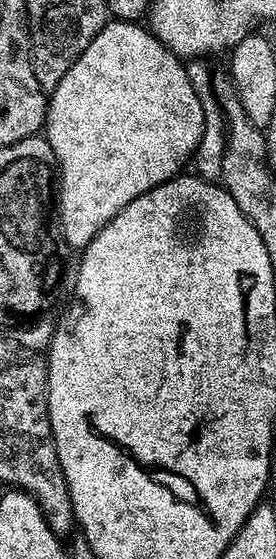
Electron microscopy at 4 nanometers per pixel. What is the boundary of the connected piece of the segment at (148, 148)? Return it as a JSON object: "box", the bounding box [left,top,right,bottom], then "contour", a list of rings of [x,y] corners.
{"box":[43,21,203,249],"contour":[[[110,21],[105,24],[103,30],[94,37],[91,45],[83,49],[83,53],[63,73],[63,81],[55,85],[47,99],[45,109],[45,125],[43,128],[43,138],[51,145],[51,149],[57,158],[56,170],[59,172],[59,186],[55,191],[55,219],[61,222],[61,235],[65,238],[65,243],[69,247],[84,249],[96,235],[135,197],[163,185],[169,179],[182,174],[185,162],[194,158],[199,141],[203,137],[203,105],[191,85],[191,81],[185,72],[185,63],[172,51],[167,49],[161,42],[153,36],[148,26],[137,21]]]}

